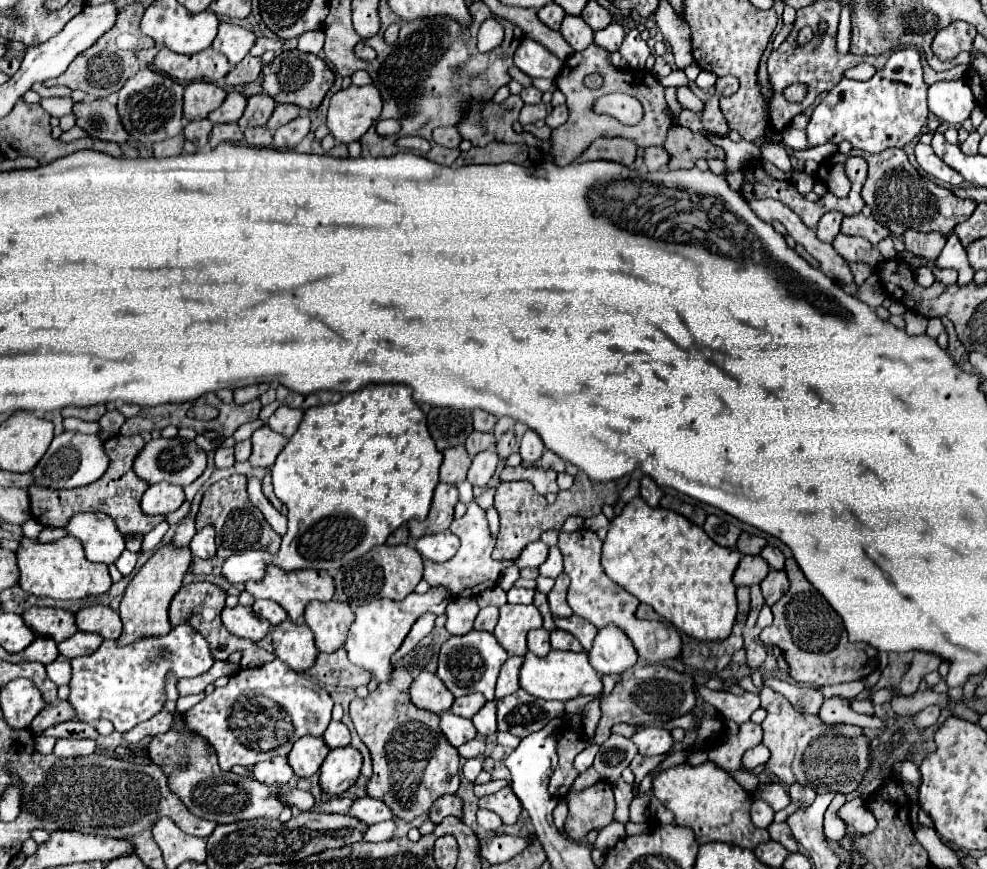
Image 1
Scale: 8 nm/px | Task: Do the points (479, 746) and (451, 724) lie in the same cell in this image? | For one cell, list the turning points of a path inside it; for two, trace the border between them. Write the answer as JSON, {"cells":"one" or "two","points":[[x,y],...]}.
{"cells":"two","points":[[458,748],[461,747],[461,745],[464,745],[465,743],[468,743],[469,741],[476,739]]}

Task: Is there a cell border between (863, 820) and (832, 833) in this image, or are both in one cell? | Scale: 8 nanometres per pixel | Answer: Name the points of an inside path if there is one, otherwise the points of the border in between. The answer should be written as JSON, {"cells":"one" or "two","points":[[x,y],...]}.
{"cells":"two","points":[[846,801],[846,803],[839,809],[838,814],[839,817],[841,817],[841,819],[845,821],[845,823],[848,825],[849,831]]}

